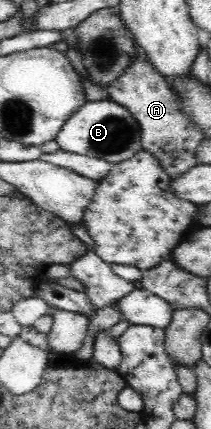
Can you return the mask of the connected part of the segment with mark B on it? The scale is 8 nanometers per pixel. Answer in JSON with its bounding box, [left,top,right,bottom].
[56,101,141,165]

